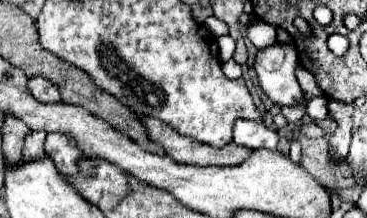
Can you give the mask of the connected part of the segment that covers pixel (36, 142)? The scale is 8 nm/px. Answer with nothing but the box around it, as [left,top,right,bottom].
[22,131,46,161]

